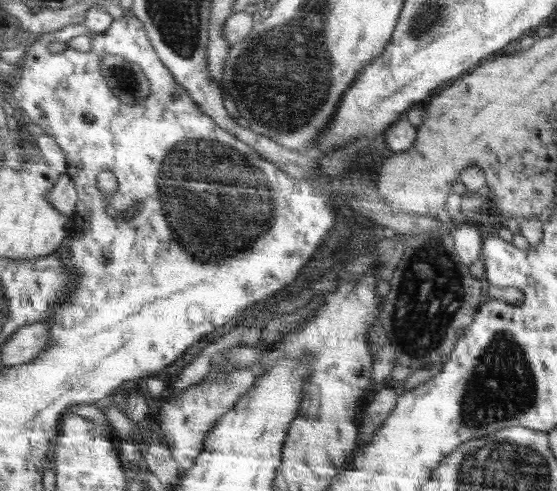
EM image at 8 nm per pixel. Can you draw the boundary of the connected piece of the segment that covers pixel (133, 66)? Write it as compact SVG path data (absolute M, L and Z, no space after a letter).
M108 56L104 62L104 76L110 80L108 84L112 92L116 92L116 98L124 104L140 104L148 94L152 94L152 82L144 74L142 66L126 58Z

